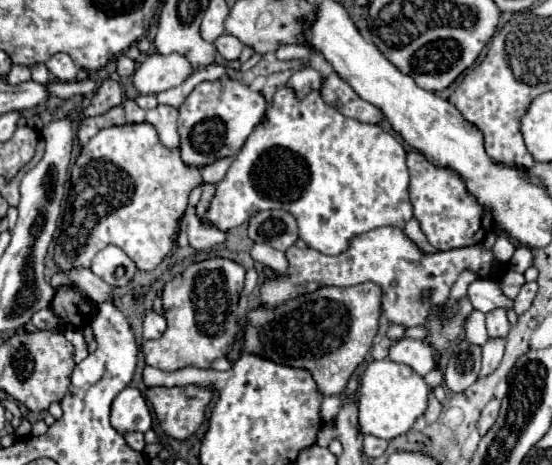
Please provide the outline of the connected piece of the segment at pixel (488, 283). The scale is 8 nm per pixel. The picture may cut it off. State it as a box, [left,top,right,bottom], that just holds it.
[469,280,513,312]

